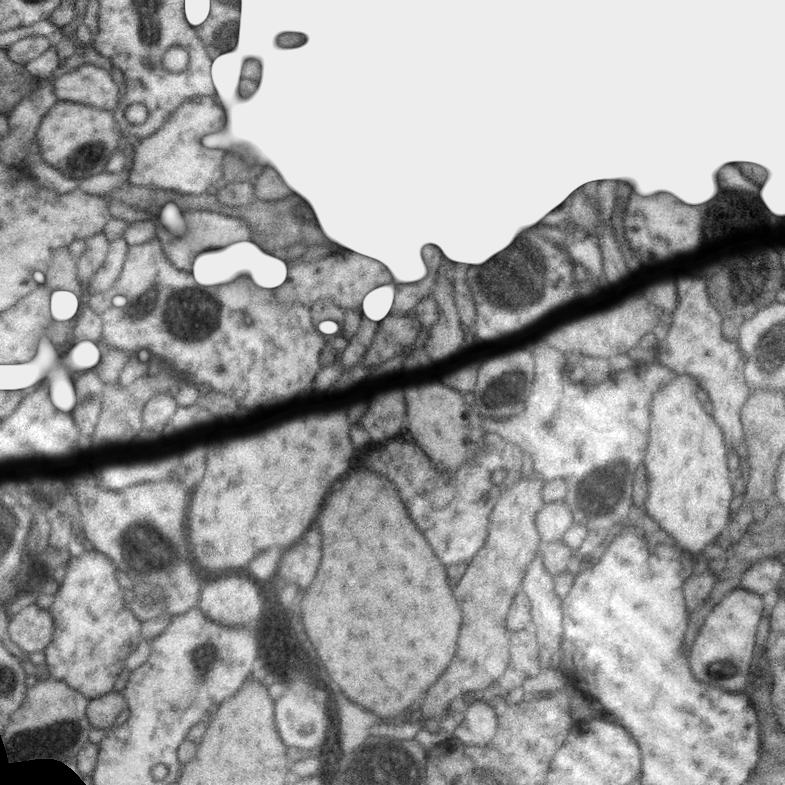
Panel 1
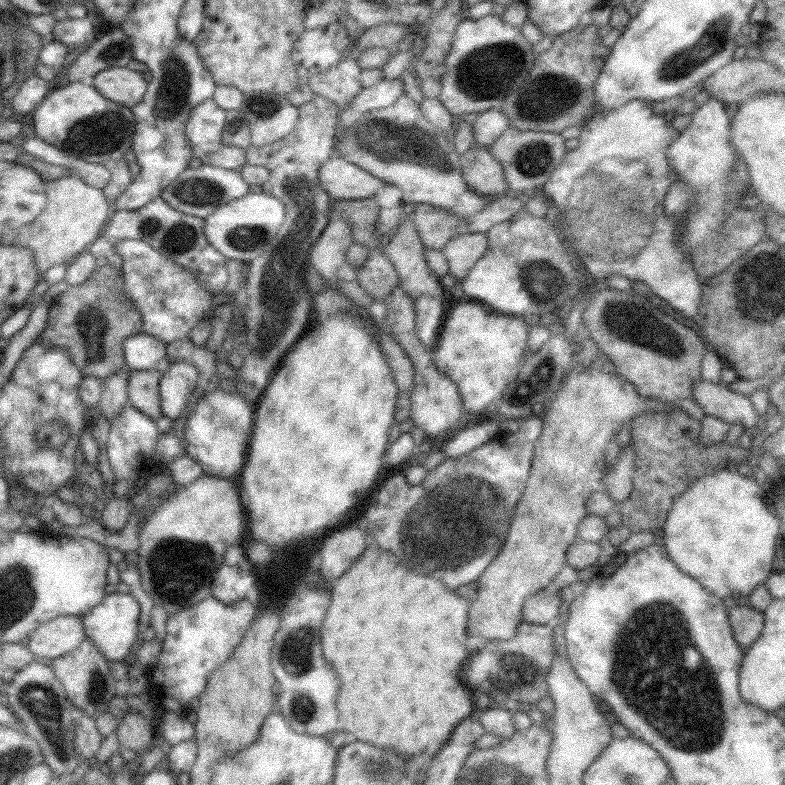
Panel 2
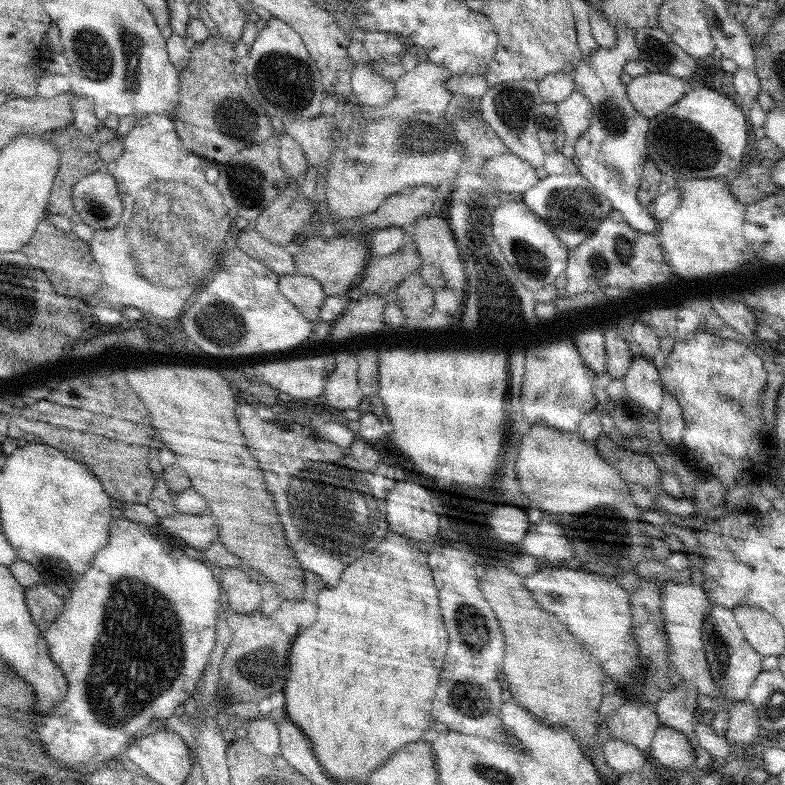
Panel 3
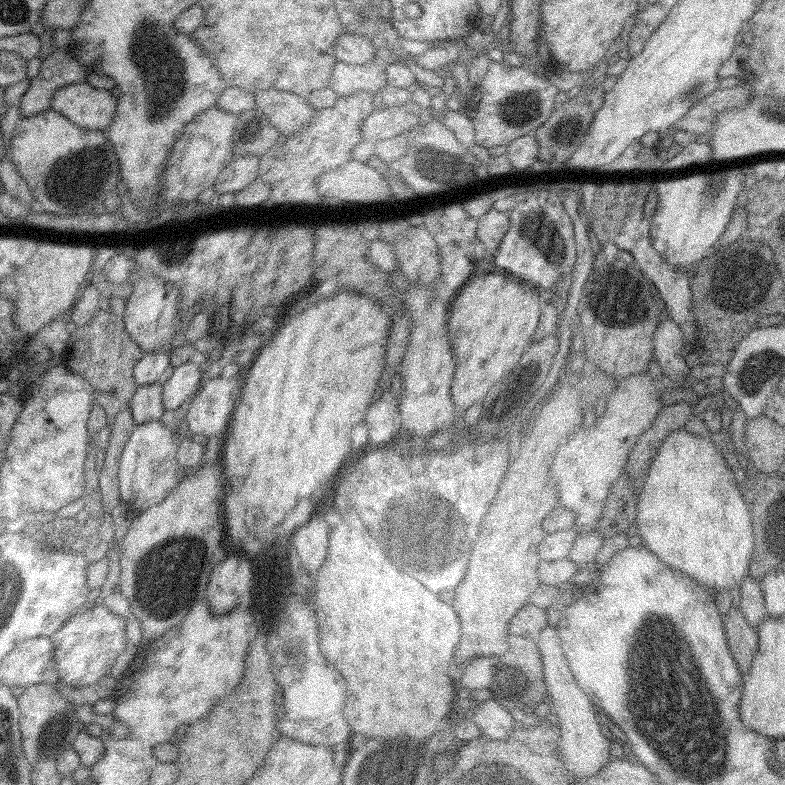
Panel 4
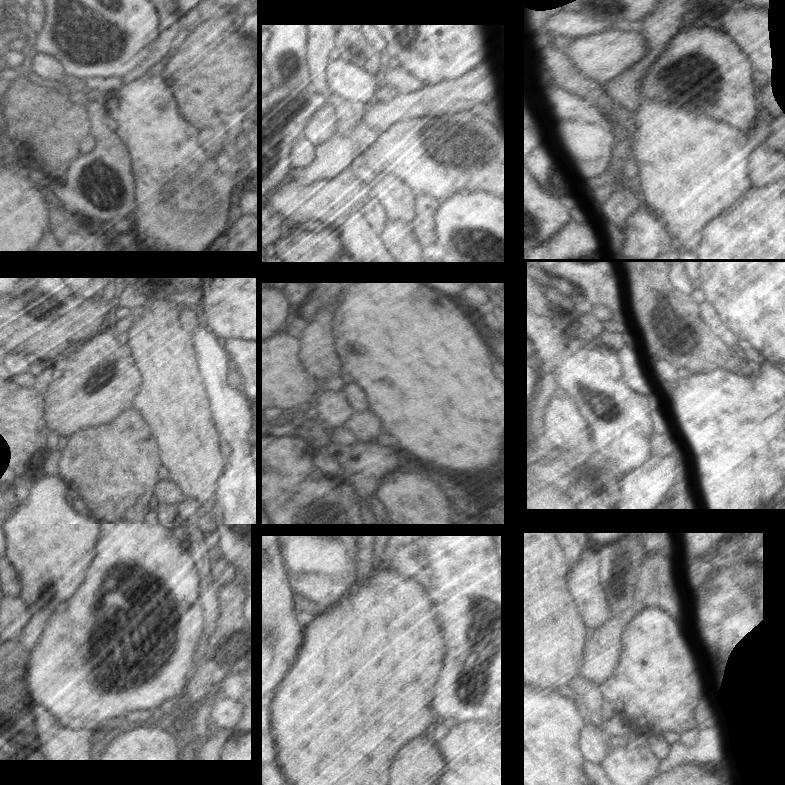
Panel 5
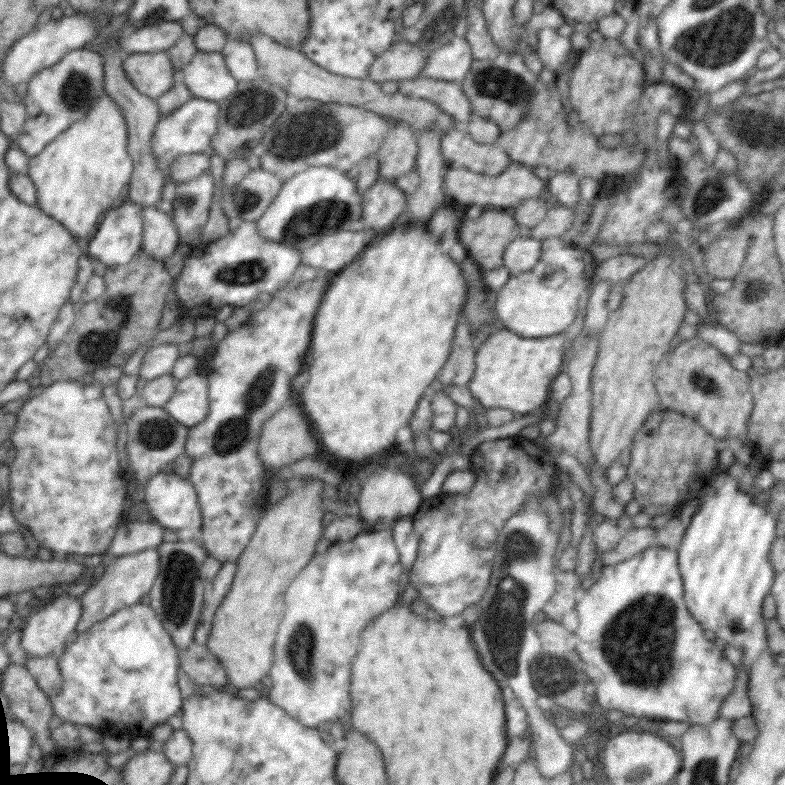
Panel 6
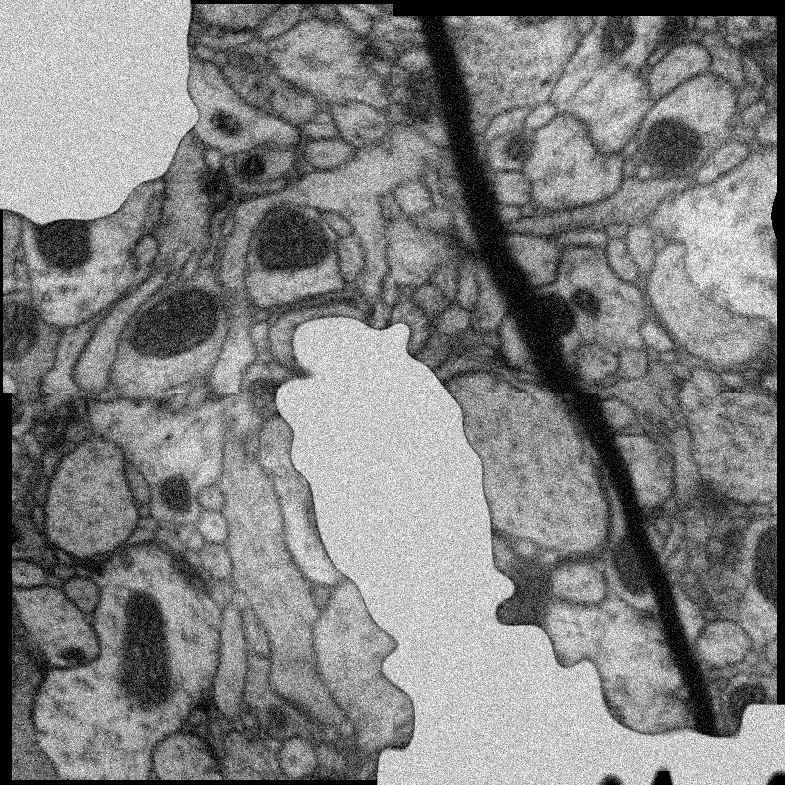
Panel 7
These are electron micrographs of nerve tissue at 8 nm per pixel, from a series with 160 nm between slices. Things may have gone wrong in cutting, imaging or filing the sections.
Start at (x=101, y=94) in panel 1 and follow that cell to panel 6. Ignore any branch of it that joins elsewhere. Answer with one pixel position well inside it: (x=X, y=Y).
(x=151, y=74)

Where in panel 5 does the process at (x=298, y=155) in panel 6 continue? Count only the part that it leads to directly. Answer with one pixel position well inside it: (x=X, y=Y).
(x=436, y=156)

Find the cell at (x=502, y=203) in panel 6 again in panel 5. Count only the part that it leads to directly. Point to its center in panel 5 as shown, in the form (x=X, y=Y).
(x=327, y=200)

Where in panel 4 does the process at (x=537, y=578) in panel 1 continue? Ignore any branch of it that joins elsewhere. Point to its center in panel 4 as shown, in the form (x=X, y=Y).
(x=584, y=743)

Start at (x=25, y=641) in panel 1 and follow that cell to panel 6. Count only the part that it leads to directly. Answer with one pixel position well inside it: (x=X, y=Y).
(x=44, y=632)

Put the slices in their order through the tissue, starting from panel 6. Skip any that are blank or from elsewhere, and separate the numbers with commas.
6, 5, 3, 2, 4, 7, 1

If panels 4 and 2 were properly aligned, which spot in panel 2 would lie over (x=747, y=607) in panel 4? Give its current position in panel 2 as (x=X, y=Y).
(x=751, y=597)

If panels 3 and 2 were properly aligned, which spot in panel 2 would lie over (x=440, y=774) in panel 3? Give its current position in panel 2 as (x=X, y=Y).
(x=331, y=775)

